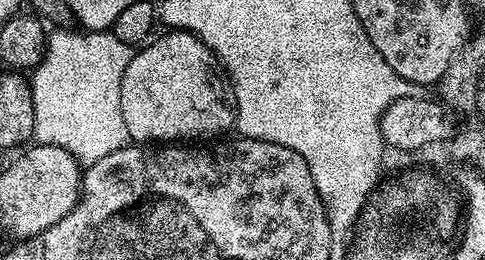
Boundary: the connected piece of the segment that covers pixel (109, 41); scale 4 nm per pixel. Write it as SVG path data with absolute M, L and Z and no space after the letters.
M74 28L53 29L46 38L44 56L30 76L34 100L35 132L39 145L70 152L81 165L89 166L129 143L126 122L121 112L121 78L129 67L134 50L111 31L84 31Z

